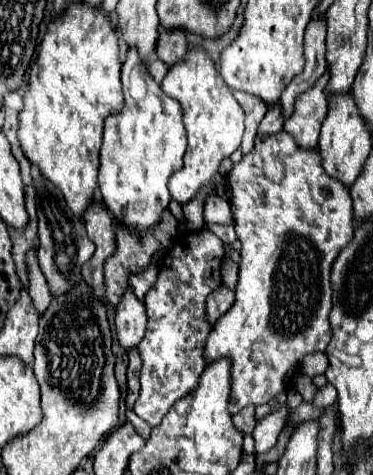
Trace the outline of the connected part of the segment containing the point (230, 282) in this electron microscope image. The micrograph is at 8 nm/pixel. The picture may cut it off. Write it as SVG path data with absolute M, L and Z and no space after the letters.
M225 258L223 266L221 266L221 276L223 276L223 284L233 290L237 284L237 266L229 258Z

